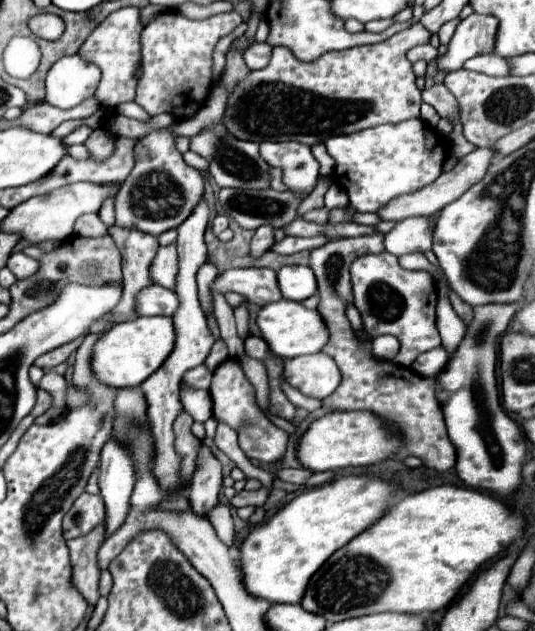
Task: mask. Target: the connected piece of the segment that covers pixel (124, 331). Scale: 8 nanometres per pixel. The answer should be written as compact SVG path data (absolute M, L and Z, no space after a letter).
M139 316L121 322L103 336L99 336L97 342L93 344L93 354L89 364L95 378L101 384L113 388L135 388L147 376L151 376L151 372L155 372L159 364L163 364L163 360L171 352L173 342L175 342L175 330L173 330L173 320L169 316L153 316L153 318Z

